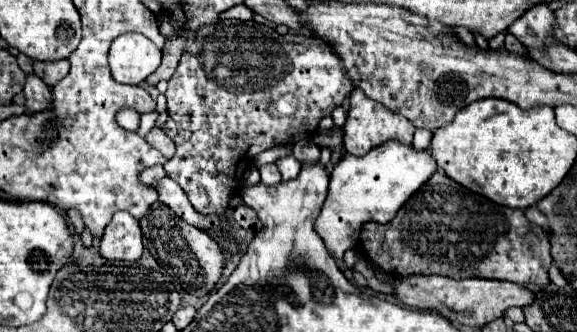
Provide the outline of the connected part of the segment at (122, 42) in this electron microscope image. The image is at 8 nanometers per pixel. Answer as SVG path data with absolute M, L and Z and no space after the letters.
M121 34L109 50L109 70L121 84L141 84L161 64L161 50L143 34Z

